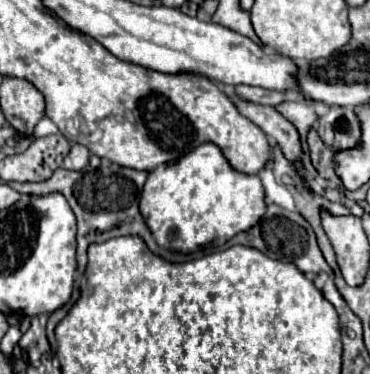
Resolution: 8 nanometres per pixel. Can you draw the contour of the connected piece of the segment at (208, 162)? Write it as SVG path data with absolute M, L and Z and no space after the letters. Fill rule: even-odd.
M205 142L175 164L157 166L147 176L139 210L161 248L189 254L205 244L225 244L239 232L253 228L265 214L265 194L259 176L233 170L221 150Z

